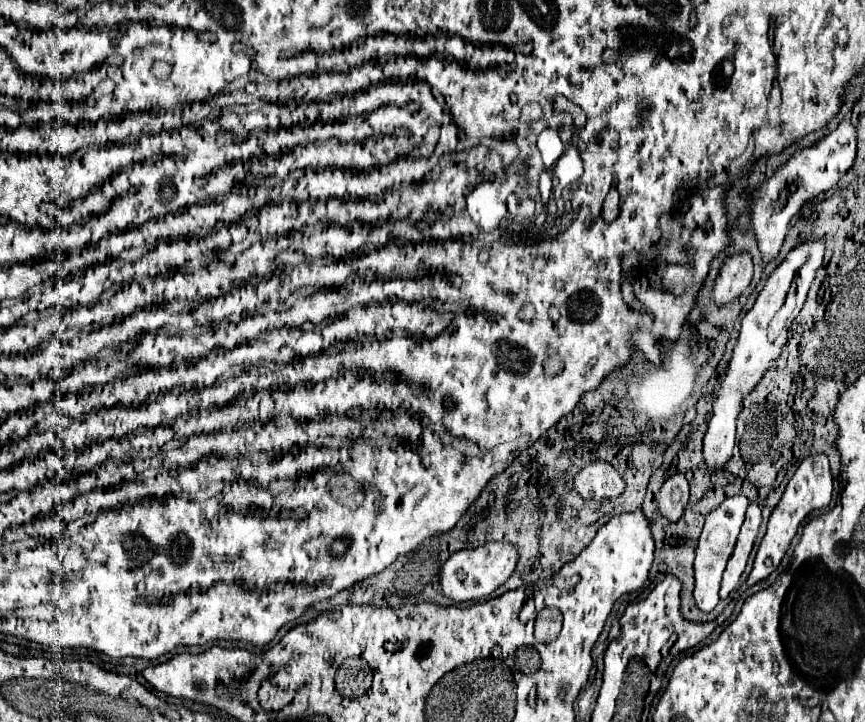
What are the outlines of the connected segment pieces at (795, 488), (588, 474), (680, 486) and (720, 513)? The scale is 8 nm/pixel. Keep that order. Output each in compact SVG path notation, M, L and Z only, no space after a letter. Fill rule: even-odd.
M817 454L817 456L807 456L795 476L789 480L787 488L785 488L785 494L783 498L779 500L779 504L773 508L771 516L769 516L769 522L767 522L767 534L763 536L761 540L761 546L757 550L757 556L755 556L755 562L753 562L753 570L747 578L747 586L753 586L761 580L765 580L777 566L779 562L783 560L783 556L787 554L789 550L789 544L793 540L793 536L797 534L801 522L813 512L813 510L819 510L823 506L827 506L831 502L831 492L833 492L833 480L831 480L831 472L829 472L829 460L827 456L823 454Z
M593 460L579 470L575 474L573 486L585 500L617 498L625 488L619 472L605 460Z
M675 474L661 488L659 510L667 520L677 522L685 512L687 500L689 500L689 484L683 474Z
M741 494L725 498L707 518L705 518L705 526L703 532L699 536L699 544L697 544L697 552L695 552L695 602L703 612L711 612L717 604L719 604L719 588L721 588L721 576L723 570L727 566L727 560L733 554L739 530L743 526L745 520L745 510L749 506L749 500Z

